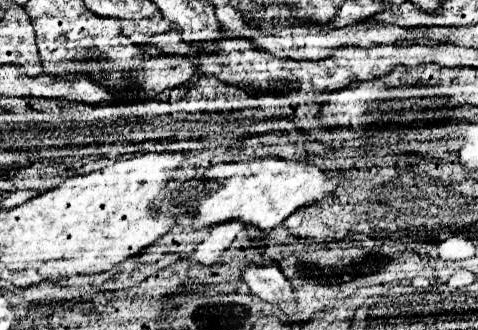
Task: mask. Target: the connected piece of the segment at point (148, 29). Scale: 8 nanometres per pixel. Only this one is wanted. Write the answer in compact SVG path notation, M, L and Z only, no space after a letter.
M167 18L159 20L121 20L123 34L131 38L133 44L145 44L147 36L157 34L157 32L167 32L171 28Z

